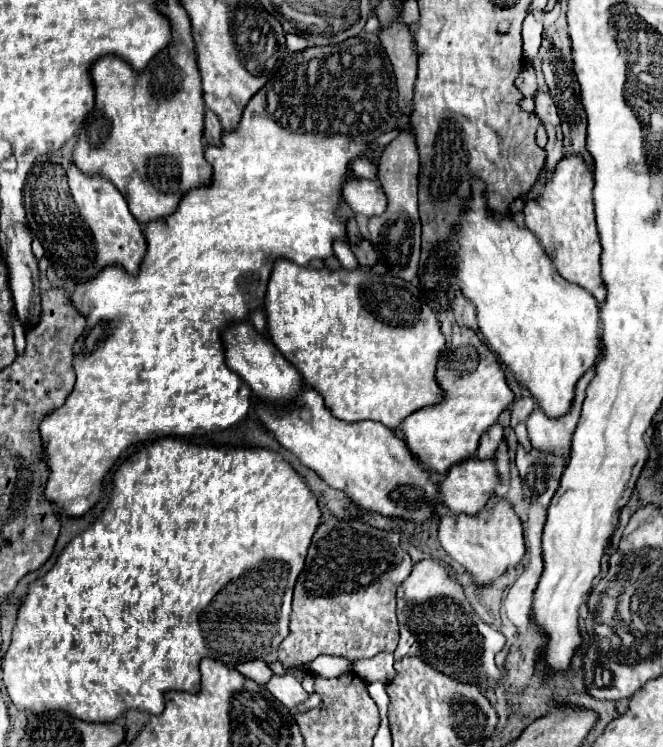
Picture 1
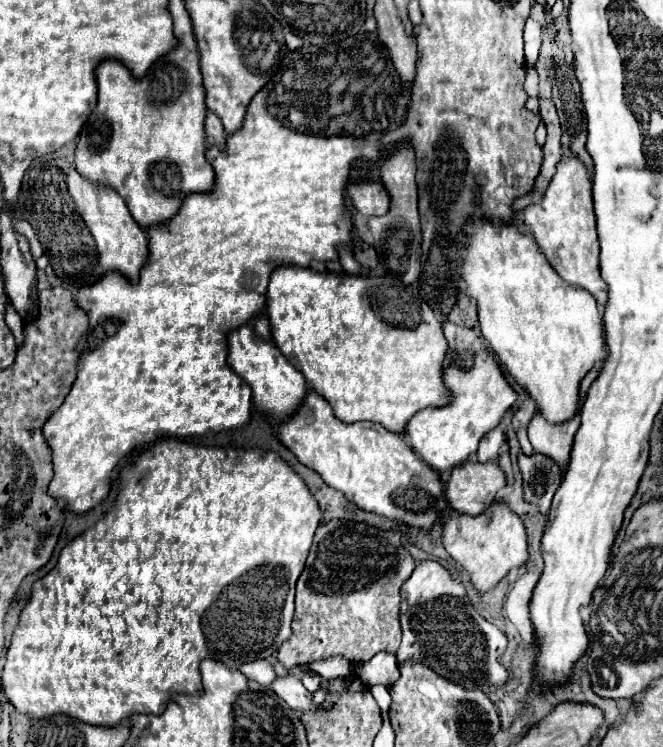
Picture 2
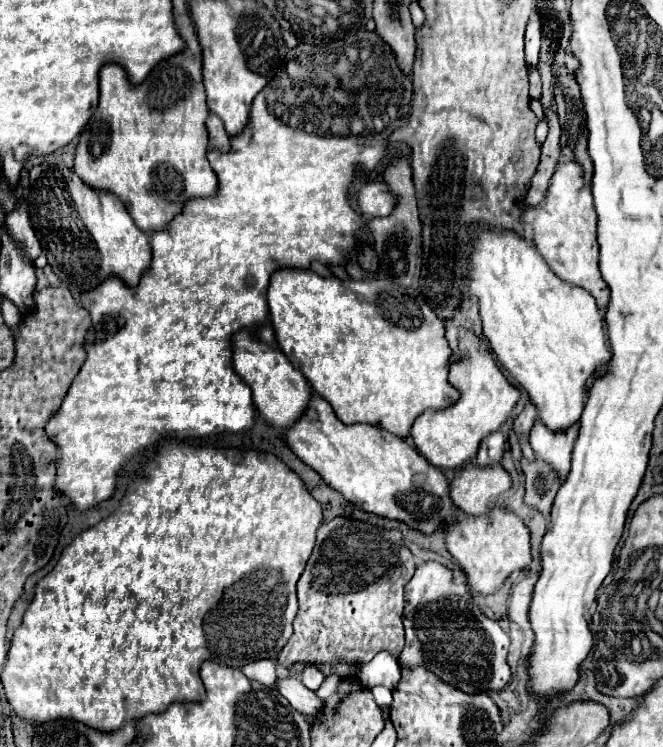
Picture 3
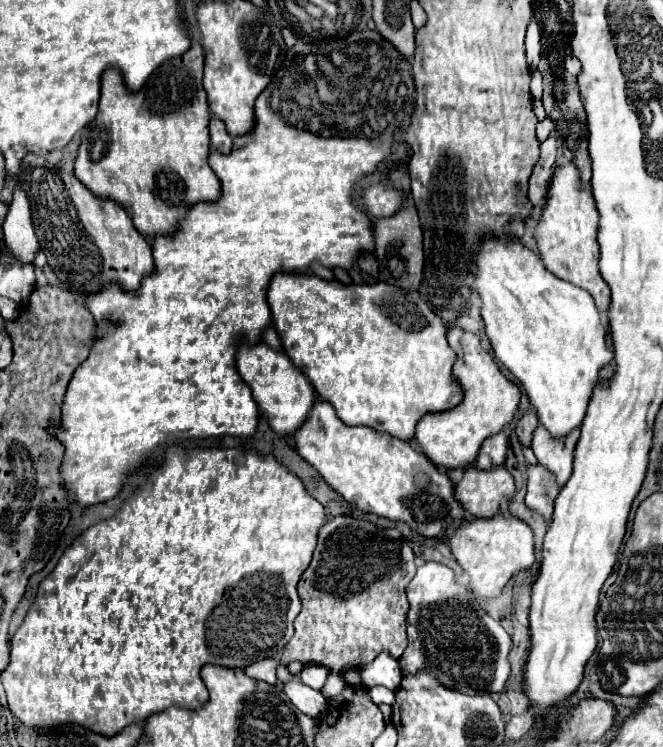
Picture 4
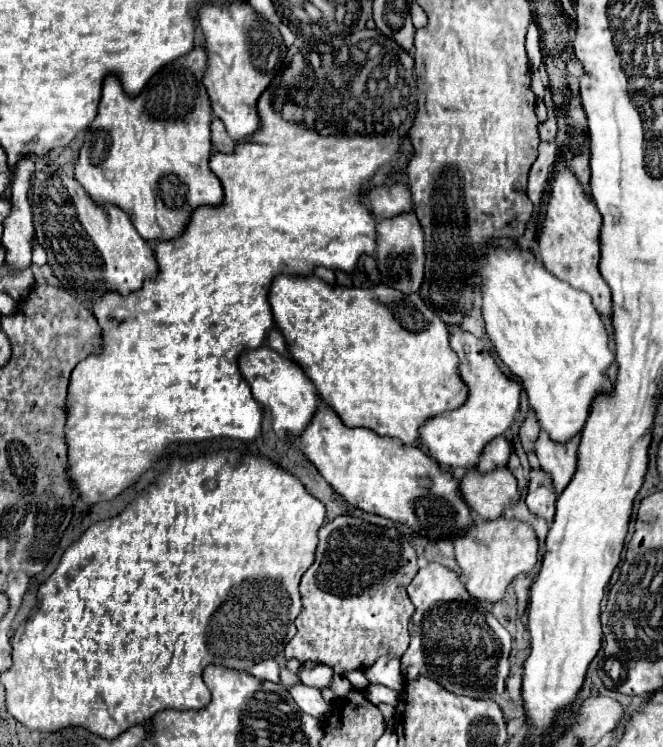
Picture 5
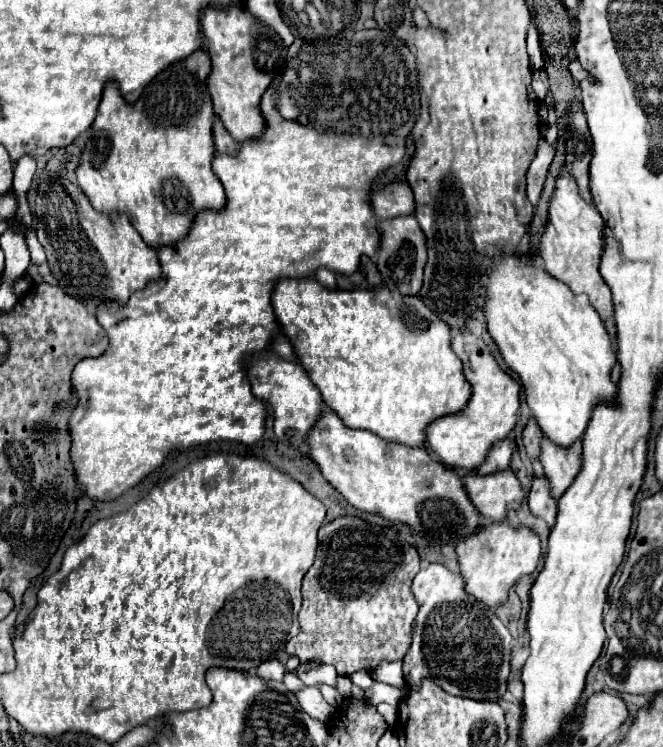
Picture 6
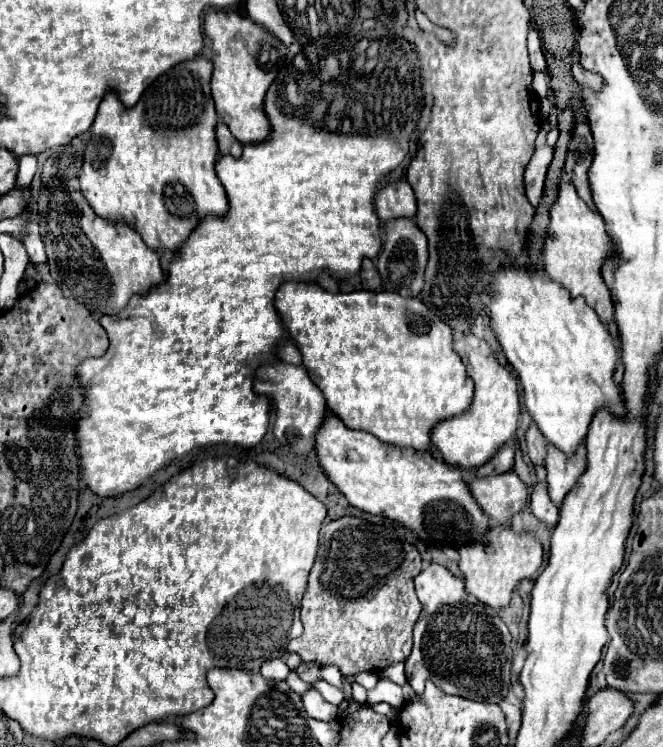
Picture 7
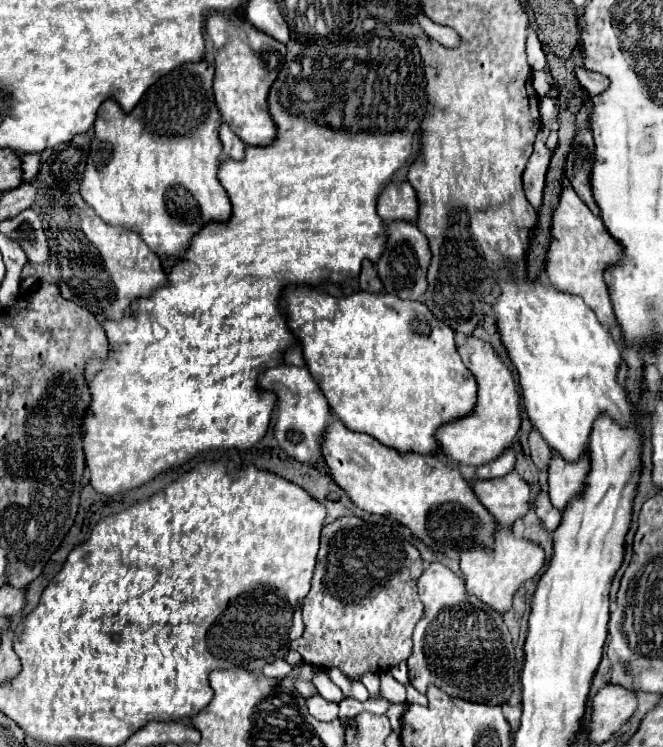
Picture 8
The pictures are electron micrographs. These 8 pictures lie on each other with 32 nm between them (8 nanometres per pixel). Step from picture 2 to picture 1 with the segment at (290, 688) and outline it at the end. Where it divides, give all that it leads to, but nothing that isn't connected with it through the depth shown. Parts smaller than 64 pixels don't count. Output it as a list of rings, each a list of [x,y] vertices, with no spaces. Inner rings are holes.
[[[284,674],[284,676],[272,676],[272,680],[266,684],[266,688],[288,708],[298,708],[308,700],[308,692],[302,688],[300,678],[296,674]]]

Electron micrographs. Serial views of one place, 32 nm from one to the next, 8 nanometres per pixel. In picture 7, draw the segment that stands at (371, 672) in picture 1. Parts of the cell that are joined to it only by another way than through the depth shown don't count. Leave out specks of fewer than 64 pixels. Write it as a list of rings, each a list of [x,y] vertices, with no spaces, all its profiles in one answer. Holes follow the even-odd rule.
[[[398,664],[398,668],[384,668],[384,670],[380,670],[378,672],[378,676],[380,678],[390,678],[392,682],[396,682],[396,684],[400,684],[400,686],[404,686],[408,680],[406,680],[406,672],[404,672],[404,664]]]

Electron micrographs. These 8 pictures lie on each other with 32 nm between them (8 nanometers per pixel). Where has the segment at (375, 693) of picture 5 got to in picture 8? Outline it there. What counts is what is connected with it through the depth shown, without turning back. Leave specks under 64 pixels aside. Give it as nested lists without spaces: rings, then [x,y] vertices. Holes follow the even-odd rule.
[[[390,672],[380,674],[380,690],[388,702],[404,702],[406,700],[406,686],[402,682],[398,682]]]

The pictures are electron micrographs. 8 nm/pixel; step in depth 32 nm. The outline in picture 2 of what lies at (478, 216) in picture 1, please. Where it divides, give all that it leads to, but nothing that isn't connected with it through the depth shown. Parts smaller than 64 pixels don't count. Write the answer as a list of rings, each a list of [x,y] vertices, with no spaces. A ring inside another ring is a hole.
[[[480,218],[472,220],[464,232],[468,234],[468,254],[464,258],[462,280],[466,294],[478,302],[482,336],[488,340],[510,376],[530,394],[538,412],[548,418],[550,424],[564,424],[572,420],[572,416],[580,414],[582,406],[580,380],[584,380],[586,372],[590,372],[594,364],[602,364],[608,356],[602,316],[596,300],[584,288],[560,280],[544,254],[538,250],[534,238],[520,232],[516,226],[494,226]]]

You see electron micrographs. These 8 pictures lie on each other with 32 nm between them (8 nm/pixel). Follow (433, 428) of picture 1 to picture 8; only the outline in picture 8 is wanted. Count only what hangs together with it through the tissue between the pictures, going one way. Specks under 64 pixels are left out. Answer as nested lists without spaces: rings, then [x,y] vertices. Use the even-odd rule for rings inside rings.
[[[468,338],[466,344],[460,344],[460,356],[478,380],[478,402],[472,416],[442,426],[436,438],[450,460],[468,466],[484,466],[512,446],[512,440],[520,430],[520,396],[512,372],[488,342]]]

